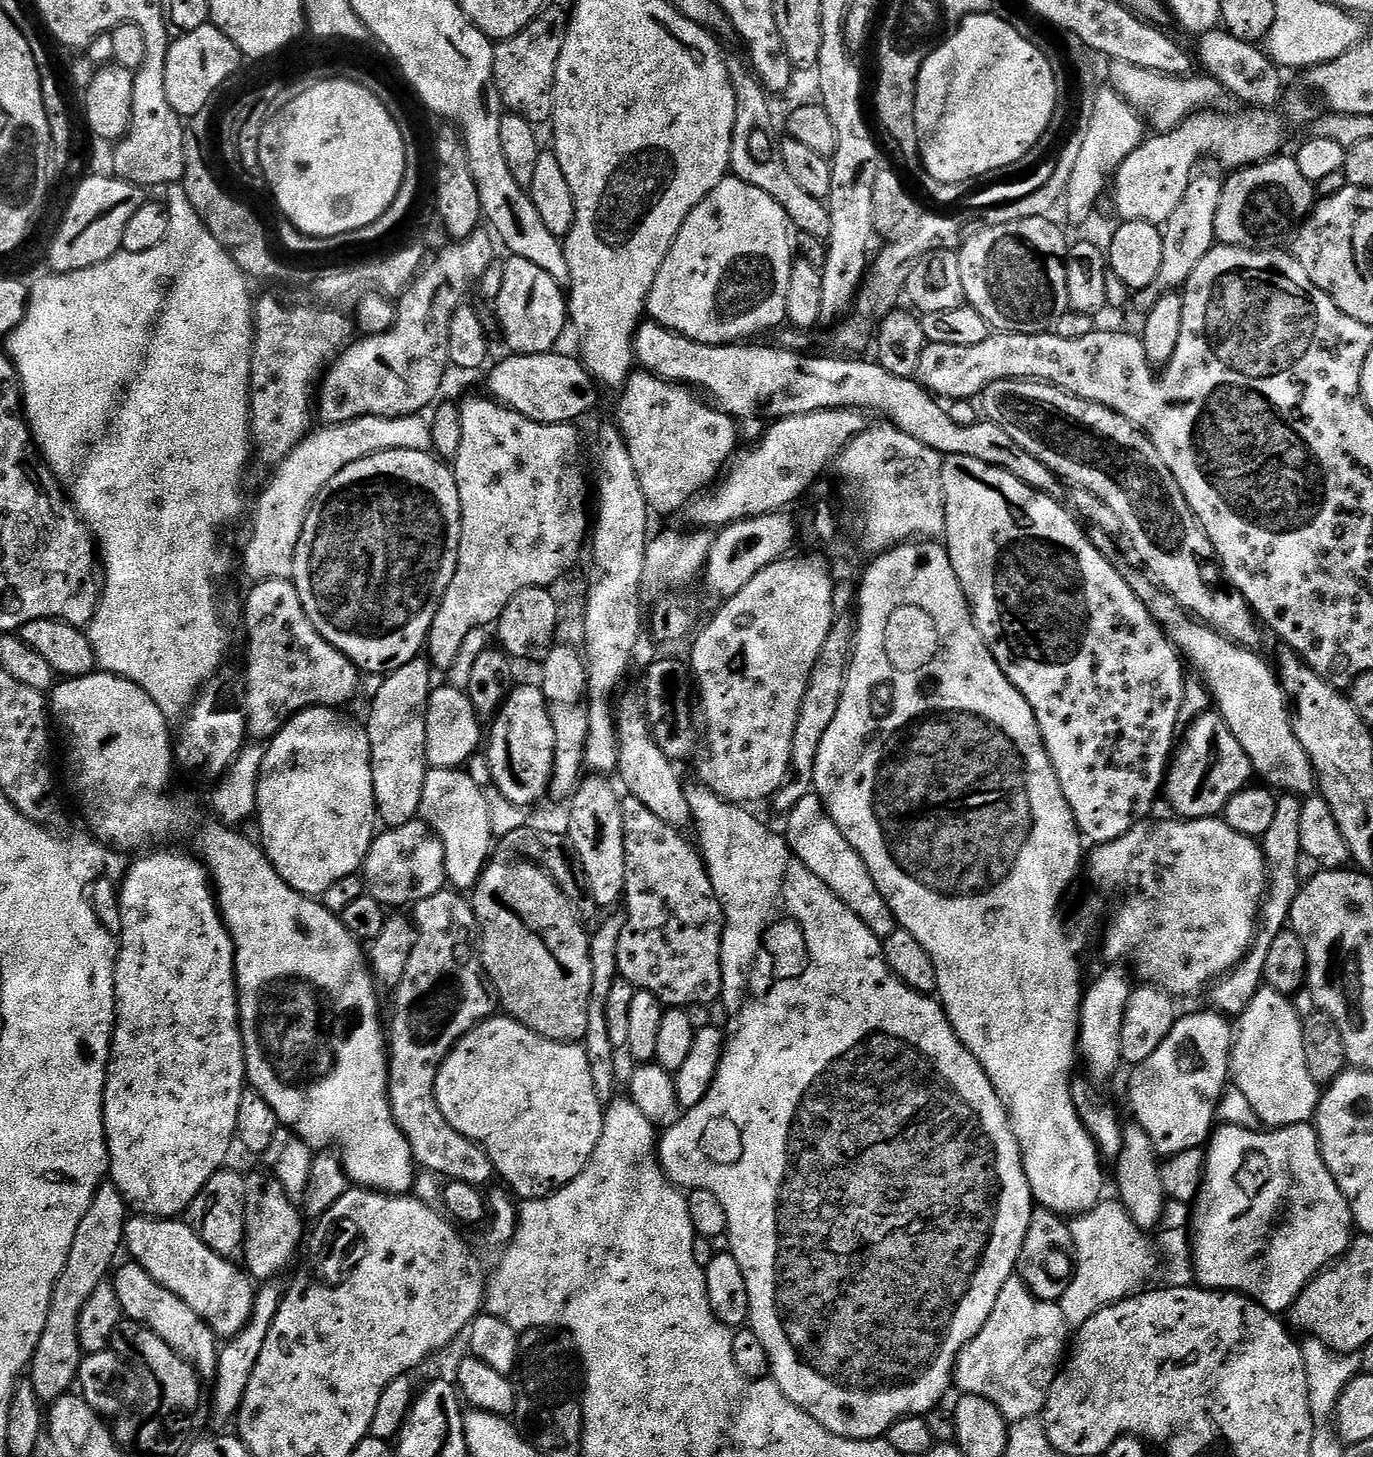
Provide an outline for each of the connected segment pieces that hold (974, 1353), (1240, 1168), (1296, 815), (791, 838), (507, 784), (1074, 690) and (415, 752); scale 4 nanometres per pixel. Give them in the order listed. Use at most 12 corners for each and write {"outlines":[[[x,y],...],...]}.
{"outlines":[[[1014,1274],[957,1356],[955,1387],[1039,1417],[1069,1344]],[[1221,1123],[1195,1283],[1284,1314],[1354,1239],[1311,1123]],[[1277,799],[1262,838],[1268,890],[1256,941],[1211,985],[1211,1007],[1239,1017],[1264,984],[1270,945],[1302,887],[1302,800]],[[820,797],[787,813],[793,854],[883,938],[886,898]],[[513,687],[486,736],[512,804],[548,796],[554,722],[543,687]],[[943,457],[972,621],[1081,837],[1153,815],[1185,661],[1057,497]],[[434,669],[383,677],[366,719],[374,798],[388,828],[411,824],[430,780]]]}

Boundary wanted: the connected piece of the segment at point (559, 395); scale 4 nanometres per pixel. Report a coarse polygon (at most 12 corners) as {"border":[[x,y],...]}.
{"border":[[560,350],[509,355],[487,391],[539,424],[595,402],[592,375]]}

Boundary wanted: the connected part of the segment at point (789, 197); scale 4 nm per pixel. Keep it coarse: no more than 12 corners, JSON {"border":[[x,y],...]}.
{"border":[[747,67],[731,69],[731,175],[766,190],[800,232],[827,241],[831,214],[786,168],[772,104]]}

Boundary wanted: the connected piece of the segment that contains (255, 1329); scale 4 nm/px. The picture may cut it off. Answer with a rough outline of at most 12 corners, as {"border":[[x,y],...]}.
{"border":[[285,1285],[256,1288],[250,1322],[221,1347],[212,1416],[224,1424],[250,1374],[284,1301]]}

